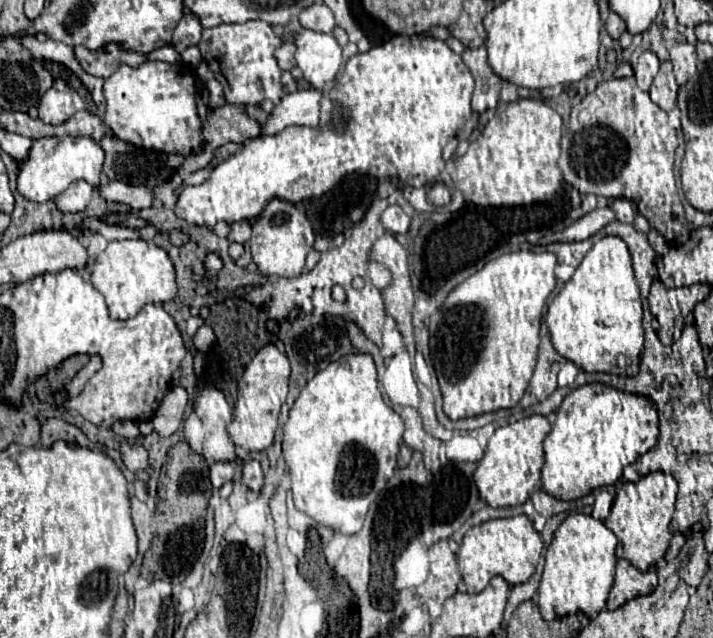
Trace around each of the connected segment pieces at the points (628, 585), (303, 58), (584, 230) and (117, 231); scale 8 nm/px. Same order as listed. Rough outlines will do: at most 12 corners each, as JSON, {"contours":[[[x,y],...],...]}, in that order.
{"contours":[[[619,559],[607,609],[653,593],[655,569],[641,573]],[[303,29],[295,59],[313,89],[327,89],[343,63],[335,37]],[[609,207],[593,209],[551,241],[585,241],[613,221]],[[87,219],[107,241],[139,239],[139,231],[127,227],[111,227],[99,219]]]}

